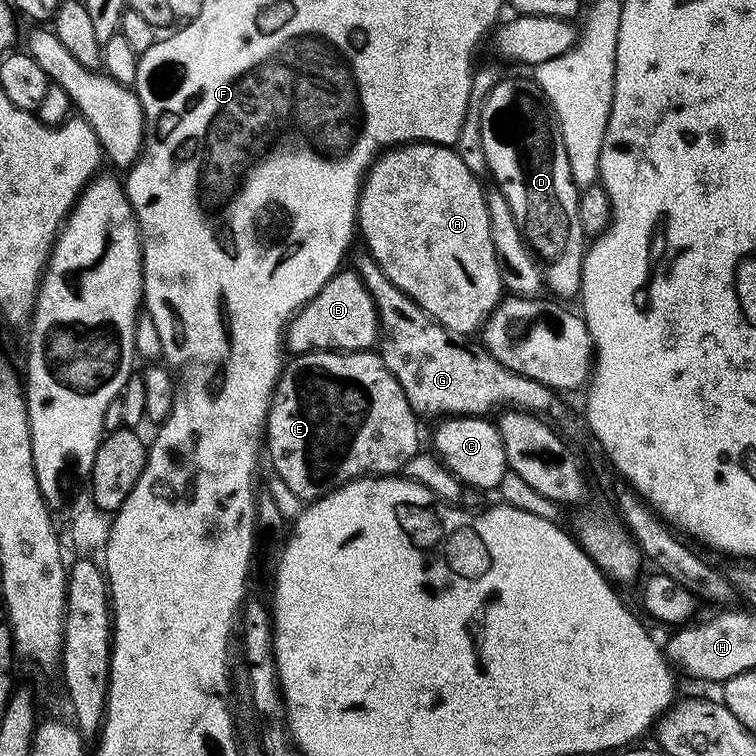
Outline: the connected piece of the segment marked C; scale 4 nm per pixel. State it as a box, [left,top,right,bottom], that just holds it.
[432,416,508,489]

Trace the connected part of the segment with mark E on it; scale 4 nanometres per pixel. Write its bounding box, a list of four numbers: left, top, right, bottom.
[266,350,421,500]

